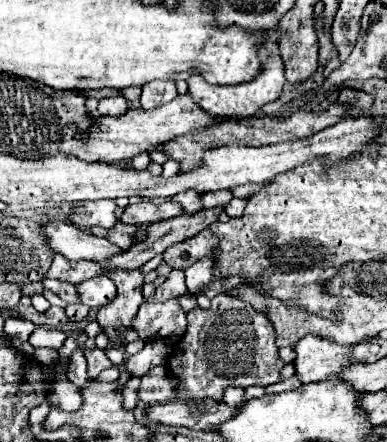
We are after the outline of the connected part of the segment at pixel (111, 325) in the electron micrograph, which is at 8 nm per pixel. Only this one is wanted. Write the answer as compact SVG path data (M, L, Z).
M135 270L135 272L111 272L109 278L117 286L117 296L111 304L99 308L97 322L105 330L109 342L121 346L123 340L119 328L131 328L137 308L143 302L141 288L145 276L139 270Z

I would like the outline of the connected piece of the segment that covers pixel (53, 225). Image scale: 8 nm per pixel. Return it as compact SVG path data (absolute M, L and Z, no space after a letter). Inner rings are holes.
M51 220L51 222L43 224L43 232L45 232L51 248L57 254L63 254L65 258L69 258L73 262L79 262L79 260L105 262L107 258L123 252L119 246L111 244L109 240L83 232L63 220Z

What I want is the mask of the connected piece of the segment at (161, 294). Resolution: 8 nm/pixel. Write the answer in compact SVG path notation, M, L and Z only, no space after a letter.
M171 270L167 274L167 280L156 288L153 300L165 301L185 294L185 290L187 290L187 286L185 284L184 272L181 270Z

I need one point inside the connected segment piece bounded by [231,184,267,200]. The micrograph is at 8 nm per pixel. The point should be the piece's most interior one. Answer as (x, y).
(244, 192)

